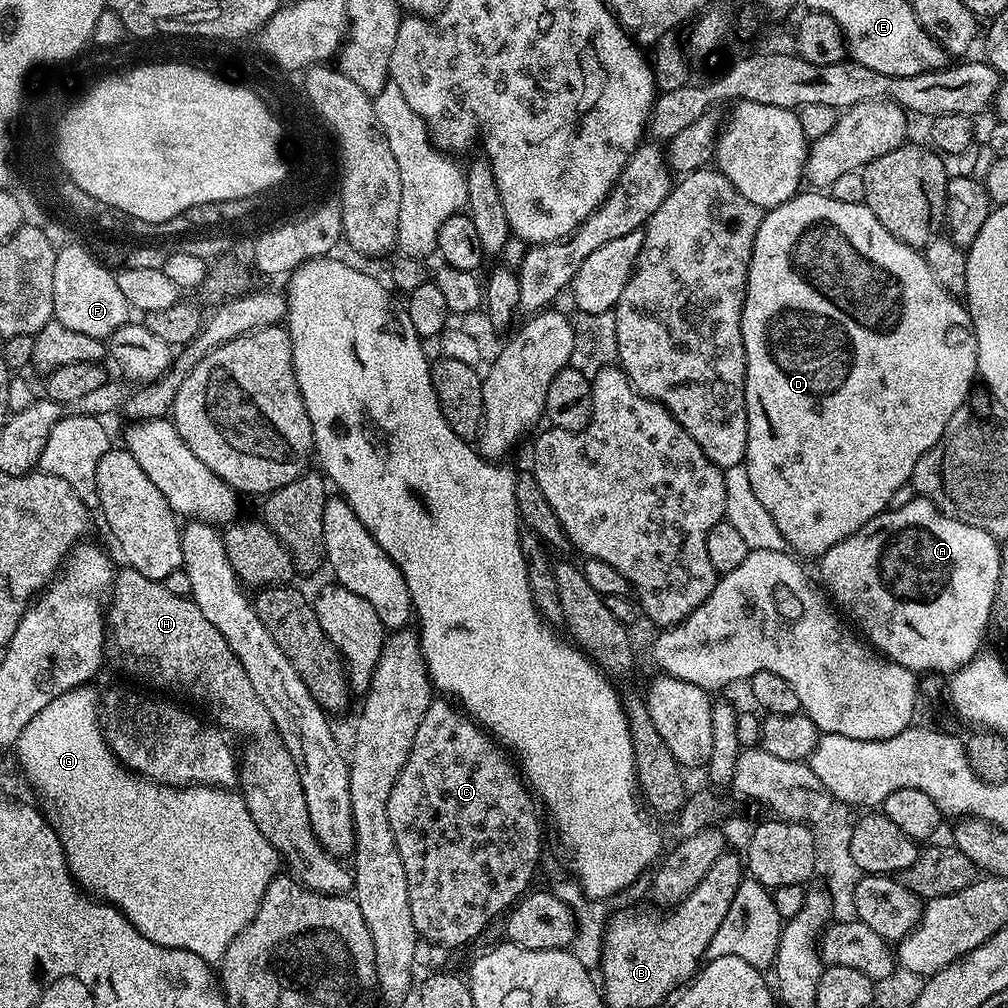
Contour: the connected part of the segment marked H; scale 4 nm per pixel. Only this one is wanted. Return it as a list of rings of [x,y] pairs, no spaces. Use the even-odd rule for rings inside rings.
[[[125,567],[124,572],[117,571],[110,589],[110,599],[106,604],[106,656],[124,672],[132,676],[141,676],[152,684],[161,684],[172,692],[189,692],[202,707],[208,708],[207,715],[219,727],[229,734],[241,736],[248,740],[242,744],[240,761],[239,791],[244,804],[250,810],[250,818],[254,818],[254,826],[262,830],[266,842],[273,844],[281,857],[288,856],[290,875],[309,888],[312,892],[323,892],[325,896],[342,896],[352,892],[352,874],[344,868],[339,859],[333,858],[318,842],[314,830],[310,826],[310,814],[306,810],[306,794],[302,790],[300,768],[296,759],[286,750],[274,722],[270,718],[270,710],[262,706],[262,698],[254,694],[254,686],[250,686],[250,678],[246,678],[246,670],[242,670],[242,662],[230,650],[226,638],[218,634],[216,627],[206,619],[206,614],[198,610],[198,606],[187,595],[172,592],[167,583],[148,580],[134,569]]]

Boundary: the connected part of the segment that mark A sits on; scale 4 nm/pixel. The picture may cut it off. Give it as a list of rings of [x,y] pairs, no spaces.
[[[923,498],[911,499],[906,501],[905,504],[897,503],[887,510],[879,512],[873,520],[866,522],[866,526],[862,526],[862,530],[850,534],[850,538],[842,538],[842,542],[838,542],[838,546],[830,546],[830,550],[821,554],[818,558],[821,580],[819,580],[819,583],[826,589],[827,595],[834,601],[835,607],[859,629],[863,639],[875,651],[883,654],[887,659],[893,660],[895,664],[906,666],[911,672],[917,674],[951,674],[967,666],[975,656],[980,655],[985,647],[984,635],[987,634],[988,624],[990,626],[990,621],[993,619],[993,604],[996,587],[999,584],[1001,541],[978,526],[970,526],[966,522],[947,516],[946,513],[937,510],[929,500]]]

